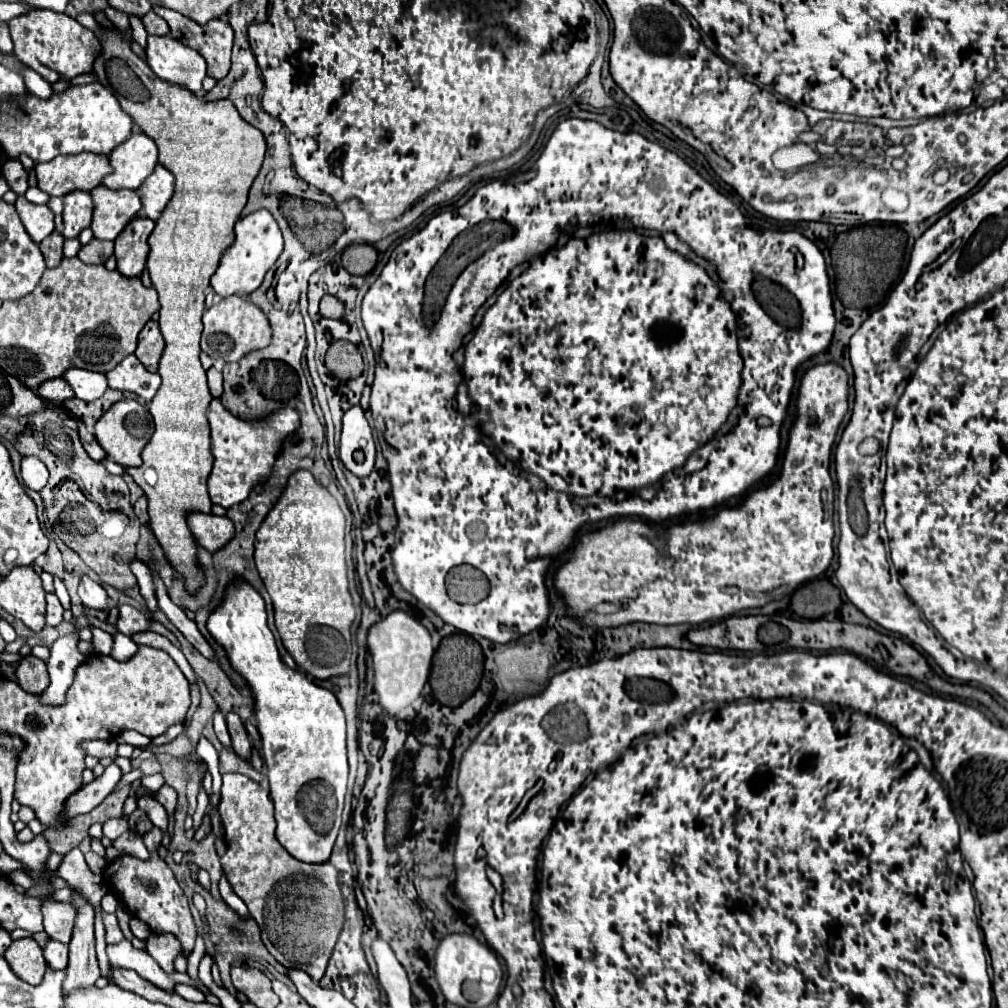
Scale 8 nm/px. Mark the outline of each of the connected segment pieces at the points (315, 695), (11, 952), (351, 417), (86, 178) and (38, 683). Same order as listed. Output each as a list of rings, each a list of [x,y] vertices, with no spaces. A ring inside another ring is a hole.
[[[234,577],[228,585],[226,585],[226,591],[224,591],[224,597],[220,601],[220,605],[208,615],[208,621],[206,621],[206,627],[210,631],[210,635],[216,639],[216,643],[222,645],[222,649],[226,651],[228,655],[228,661],[232,665],[232,669],[244,677],[244,681],[248,683],[250,691],[252,691],[252,697],[254,697],[254,719],[256,719],[256,727],[258,727],[258,733],[262,737],[262,757],[264,757],[264,765],[268,769],[268,781],[270,781],[270,797],[274,801],[274,811],[276,811],[276,823],[278,823],[278,829],[276,829],[276,837],[278,841],[282,843],[282,847],[294,855],[296,859],[300,861],[306,861],[306,863],[324,863],[330,859],[330,853],[332,853],[332,847],[334,847],[334,841],[338,837],[338,829],[340,829],[340,821],[342,821],[342,809],[344,809],[344,795],[346,795],[346,783],[348,783],[348,759],[346,759],[346,723],[344,723],[344,711],[336,699],[336,695],[316,683],[312,683],[302,671],[298,669],[290,669],[282,659],[280,659],[280,653],[278,653],[278,647],[276,647],[276,639],[272,635],[272,631],[268,629],[268,615],[266,615],[266,603],[262,599],[262,595],[258,591],[254,591],[254,587],[250,583],[246,583],[246,579],[238,579]]]
[[[32,937],[12,941],[12,945],[6,949],[4,957],[6,957],[8,965],[12,967],[12,971],[18,977],[22,977],[26,983],[30,983],[30,985],[42,983],[48,965],[46,965],[40,945]]]
[[[360,405],[350,407],[342,417],[342,439],[340,439],[340,459],[356,477],[366,477],[374,469],[374,455],[376,447],[372,441],[372,429],[366,421],[364,409]],[[356,449],[362,449],[366,459],[362,465],[358,465],[352,459],[352,453]]]
[[[78,153],[60,155],[50,163],[36,165],[38,187],[48,195],[62,197],[70,191],[92,191],[110,173],[110,161],[106,155]]]
[[[28,655],[18,663],[16,677],[18,677],[18,685],[26,693],[42,693],[50,683],[46,663],[34,655]]]

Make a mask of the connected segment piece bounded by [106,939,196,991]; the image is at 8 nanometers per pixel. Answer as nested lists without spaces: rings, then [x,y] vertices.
[[[126,939],[120,941],[120,943],[108,945],[106,953],[108,953],[108,959],[110,959],[112,967],[132,969],[132,971],[136,971],[138,975],[142,975],[144,979],[148,979],[150,983],[154,983],[160,989],[174,991],[176,983],[185,983],[196,987],[194,981],[186,973],[176,972],[172,975],[164,973],[162,967],[158,967],[158,963],[154,963],[154,959],[148,955],[146,949],[134,949],[134,945]]]

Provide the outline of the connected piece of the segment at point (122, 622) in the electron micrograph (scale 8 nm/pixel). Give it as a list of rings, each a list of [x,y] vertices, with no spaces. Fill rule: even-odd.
[[[128,607],[128,609],[120,609],[120,615],[118,615],[118,623],[116,623],[116,627],[118,627],[120,633],[134,635],[134,633],[146,631],[150,619],[152,619],[150,613],[142,613],[142,611],[134,609],[134,607]]]

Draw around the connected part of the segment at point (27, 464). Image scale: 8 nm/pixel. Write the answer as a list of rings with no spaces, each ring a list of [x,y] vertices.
[[[24,457],[22,459],[22,479],[30,489],[40,491],[48,483],[48,469],[40,459]]]

